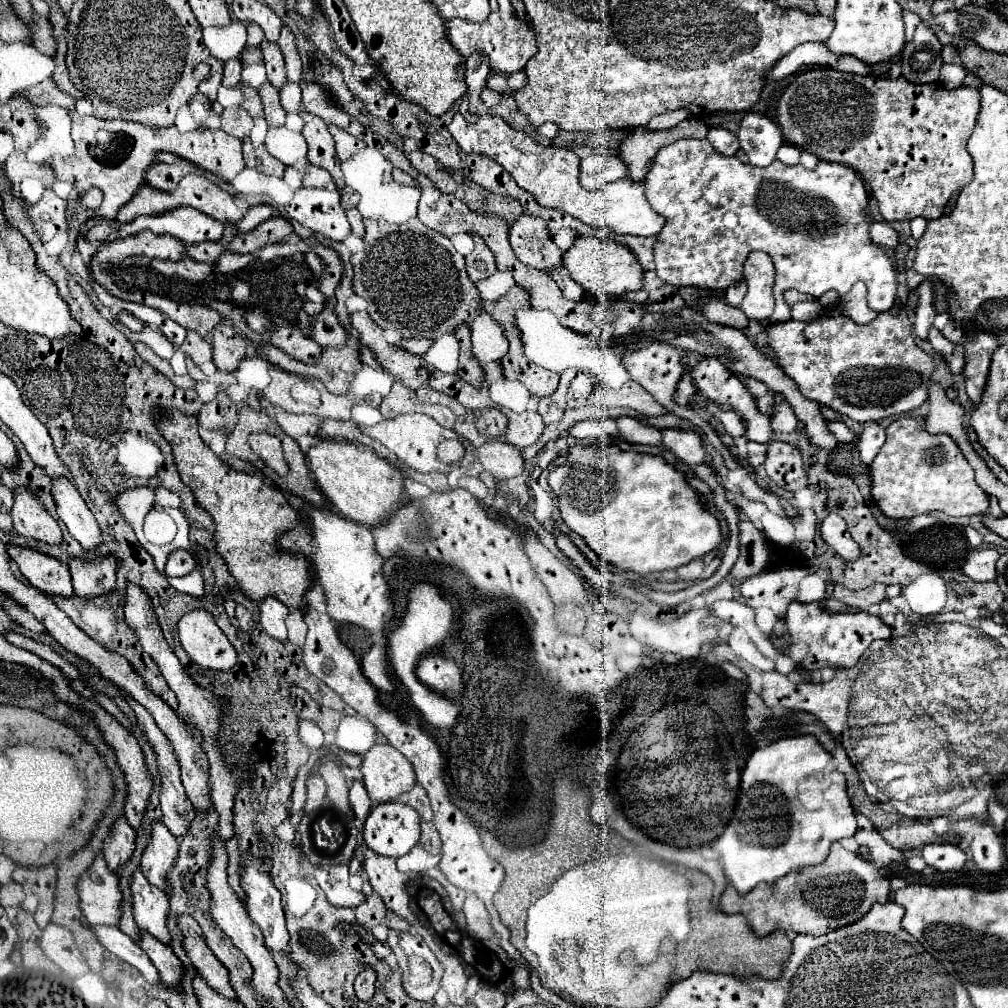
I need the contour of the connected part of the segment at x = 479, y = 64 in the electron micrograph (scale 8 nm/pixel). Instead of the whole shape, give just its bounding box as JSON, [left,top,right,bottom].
[465,53,491,113]

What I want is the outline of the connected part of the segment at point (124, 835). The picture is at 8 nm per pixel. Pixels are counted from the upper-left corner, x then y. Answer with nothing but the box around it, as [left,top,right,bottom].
[103,815,135,871]

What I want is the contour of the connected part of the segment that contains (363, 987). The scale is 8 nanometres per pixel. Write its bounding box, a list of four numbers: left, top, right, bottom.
[355,969,375,1001]

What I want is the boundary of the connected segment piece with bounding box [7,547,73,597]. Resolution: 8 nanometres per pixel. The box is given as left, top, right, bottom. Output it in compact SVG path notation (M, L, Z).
M7 547L7 553L21 567L21 573L37 591L59 597L73 595L71 575L65 563L27 547Z

